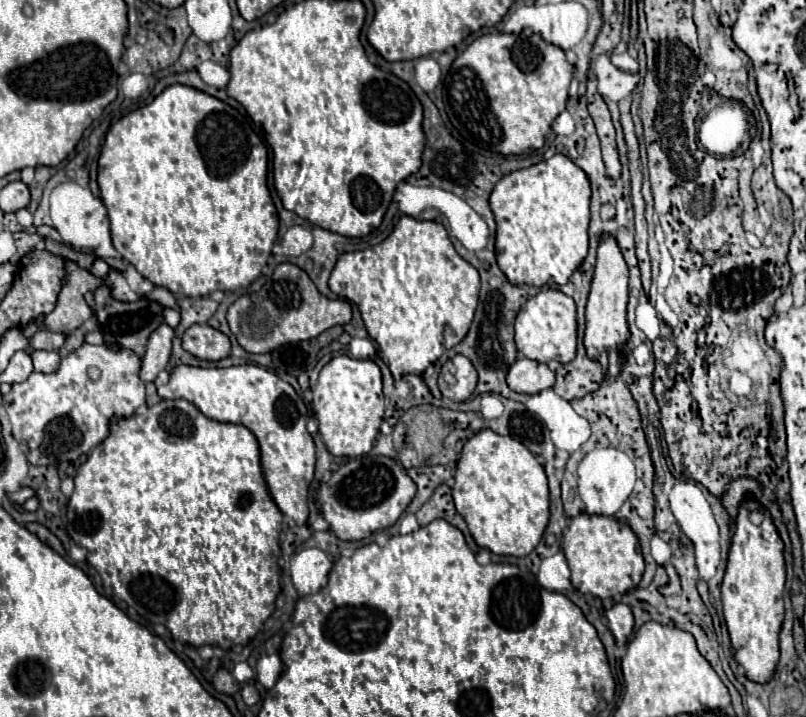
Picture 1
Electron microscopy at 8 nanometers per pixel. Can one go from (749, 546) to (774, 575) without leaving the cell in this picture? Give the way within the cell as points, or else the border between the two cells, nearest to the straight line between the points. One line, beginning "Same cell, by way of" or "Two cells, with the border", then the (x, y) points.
Same cell, by way of (774, 563)

